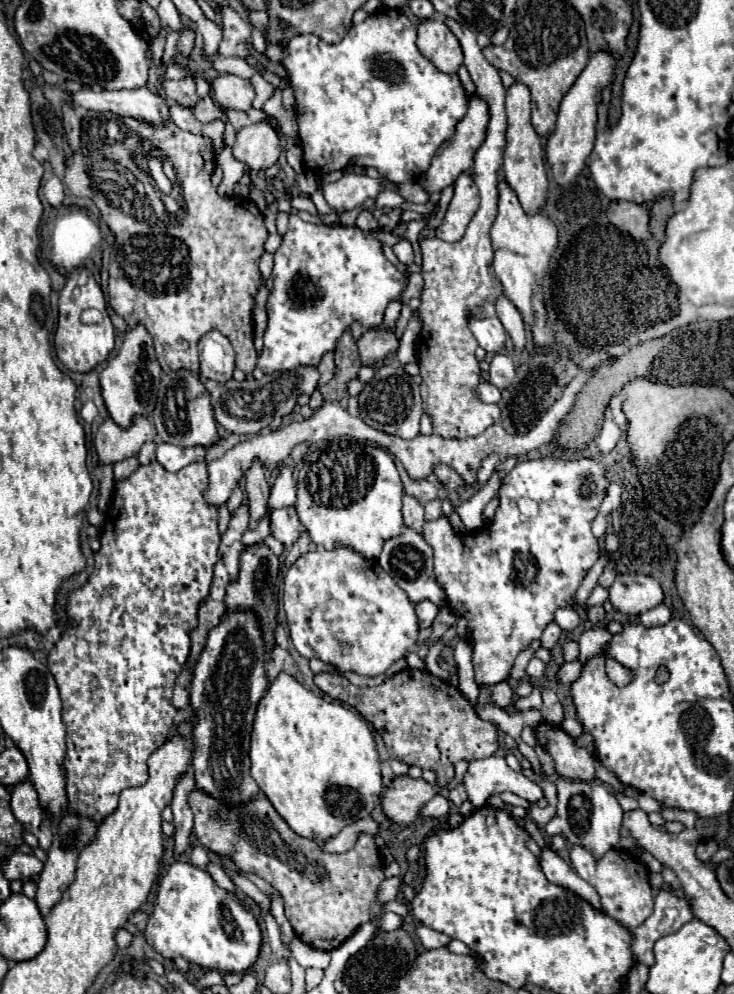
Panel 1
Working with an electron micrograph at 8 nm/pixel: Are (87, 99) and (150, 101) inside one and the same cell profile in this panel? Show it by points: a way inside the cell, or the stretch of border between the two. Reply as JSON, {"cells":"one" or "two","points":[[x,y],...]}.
{"cells":"one","points":[[118,99]]}

